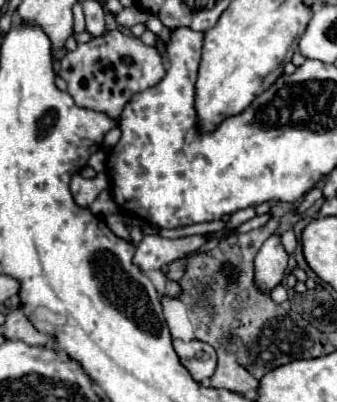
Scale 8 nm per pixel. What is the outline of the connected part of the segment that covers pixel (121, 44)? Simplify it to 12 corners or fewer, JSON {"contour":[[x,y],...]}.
{"contour":[[113,30],[59,76],[75,104],[117,120],[163,80],[157,48]]}

